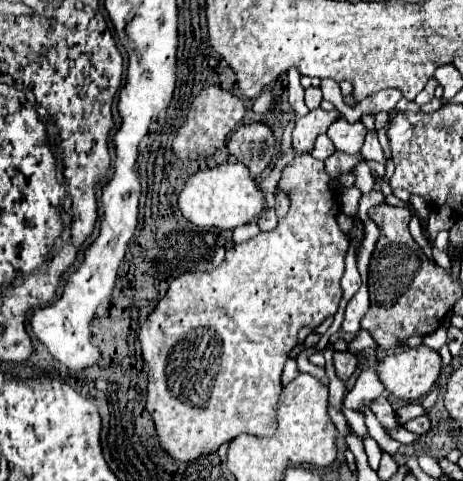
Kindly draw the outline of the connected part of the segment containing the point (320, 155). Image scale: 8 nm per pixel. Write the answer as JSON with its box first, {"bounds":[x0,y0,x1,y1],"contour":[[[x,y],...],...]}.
{"bounds":[310,133,336,161],"contour":[[[322,133],[322,135],[316,139],[316,145],[314,145],[314,149],[310,151],[310,155],[312,155],[314,159],[326,161],[334,151],[336,151],[336,149],[334,149],[332,141],[328,139],[328,135],[326,135],[326,133]]]}

